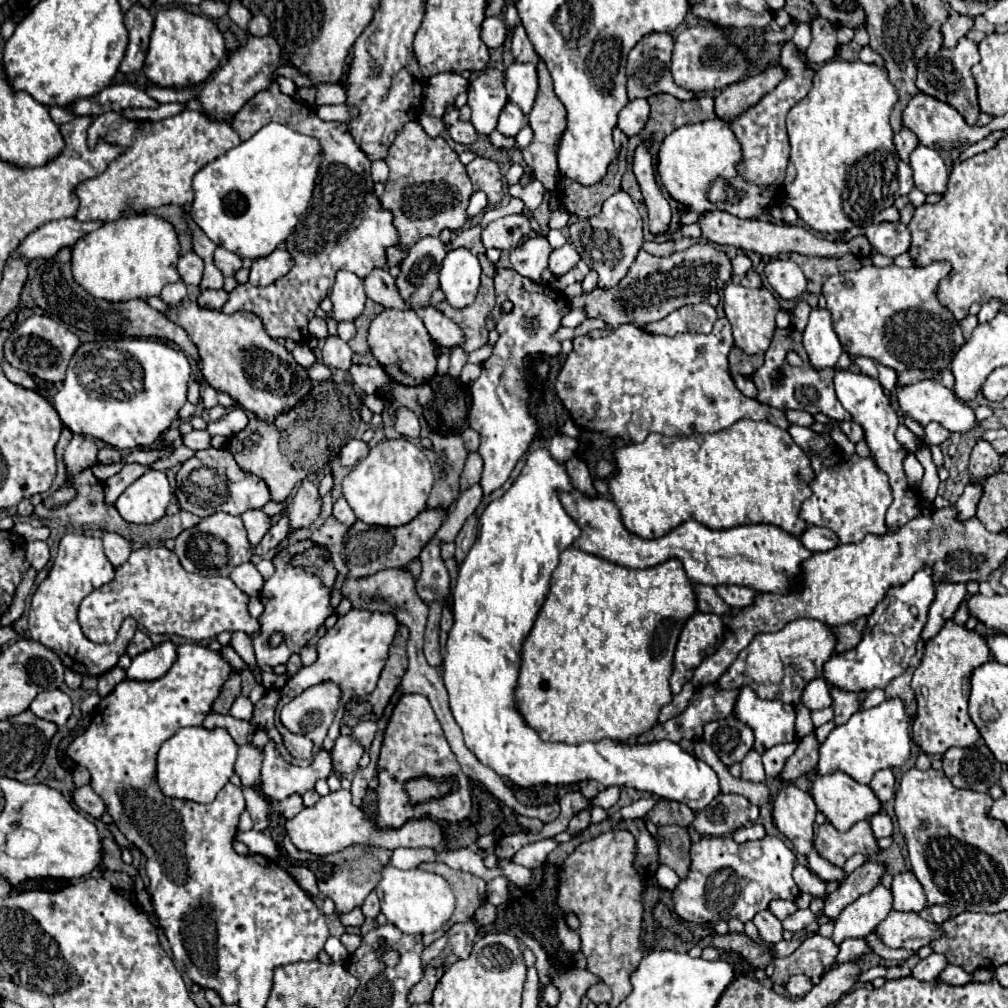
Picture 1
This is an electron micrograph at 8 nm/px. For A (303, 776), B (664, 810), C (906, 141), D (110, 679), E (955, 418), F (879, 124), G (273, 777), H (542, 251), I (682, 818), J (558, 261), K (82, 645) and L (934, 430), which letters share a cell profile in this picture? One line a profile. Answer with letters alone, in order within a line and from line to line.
A G
B I
C
D
E
F
H
J
K
L

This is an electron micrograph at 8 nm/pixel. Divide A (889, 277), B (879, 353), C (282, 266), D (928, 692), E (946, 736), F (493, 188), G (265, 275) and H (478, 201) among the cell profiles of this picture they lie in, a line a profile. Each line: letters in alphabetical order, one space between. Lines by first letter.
A B
C G
D E
F
H

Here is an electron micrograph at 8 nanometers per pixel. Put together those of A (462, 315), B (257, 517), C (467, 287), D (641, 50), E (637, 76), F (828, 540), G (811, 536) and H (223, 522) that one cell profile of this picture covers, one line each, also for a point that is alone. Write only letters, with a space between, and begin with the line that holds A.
A
B
C
D E
F G
H

